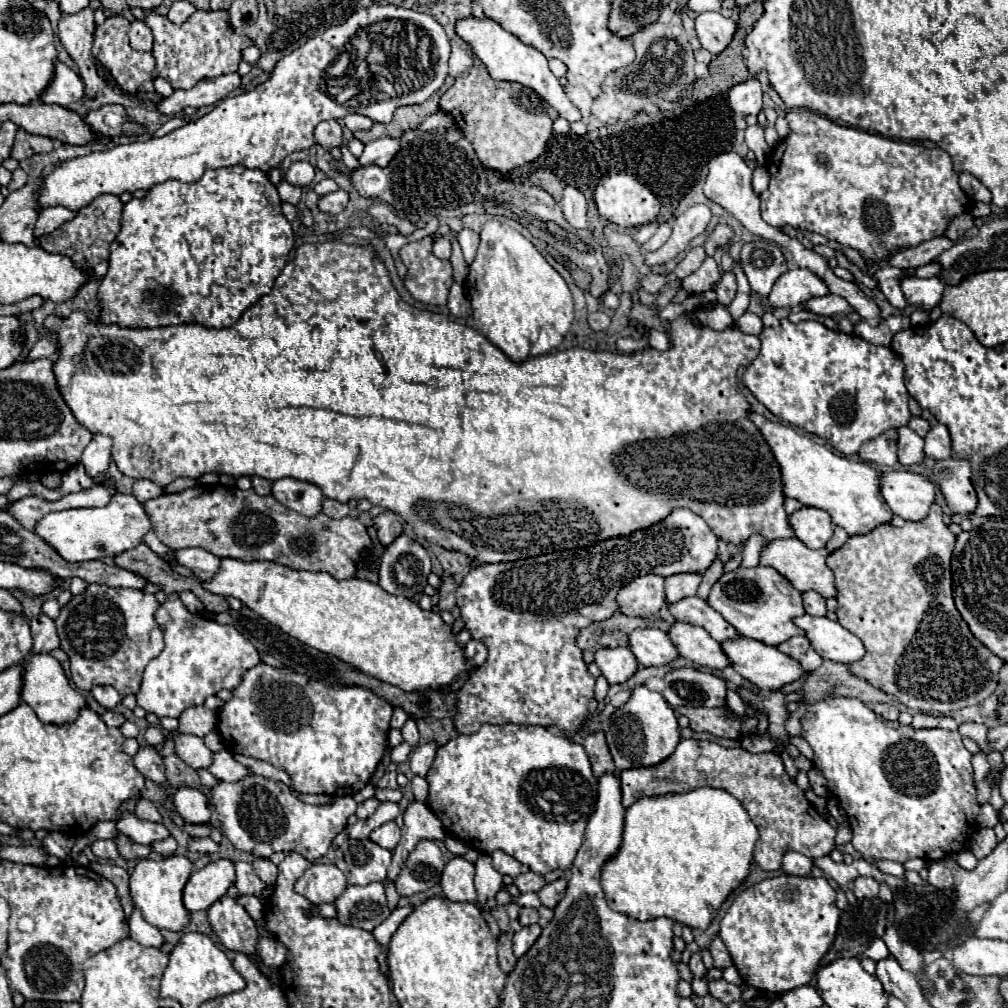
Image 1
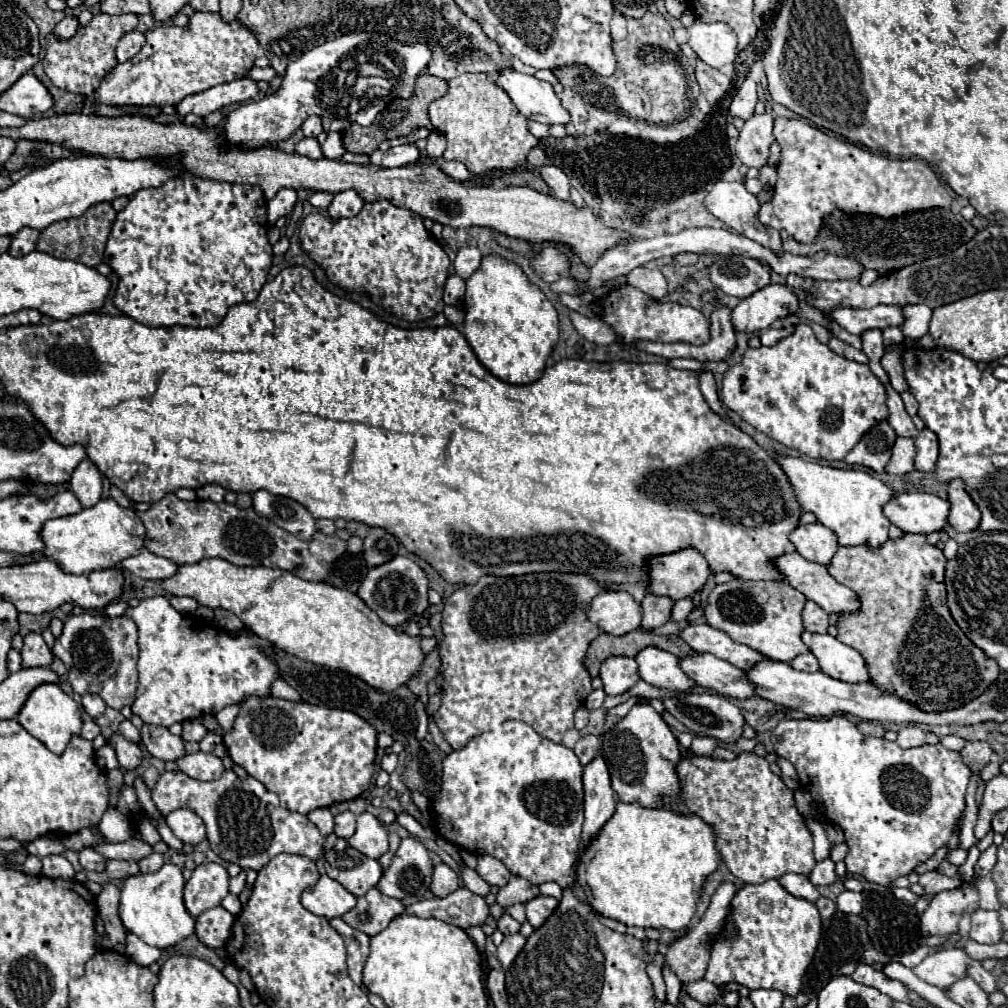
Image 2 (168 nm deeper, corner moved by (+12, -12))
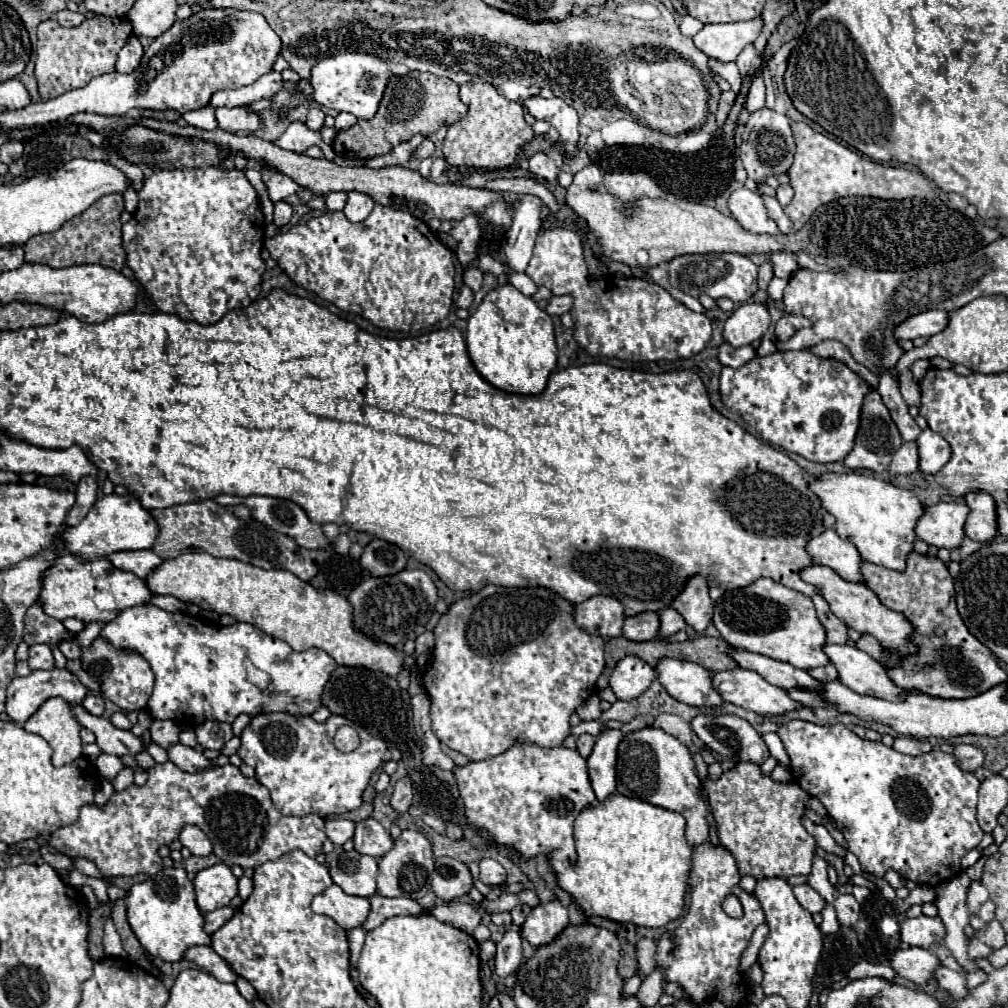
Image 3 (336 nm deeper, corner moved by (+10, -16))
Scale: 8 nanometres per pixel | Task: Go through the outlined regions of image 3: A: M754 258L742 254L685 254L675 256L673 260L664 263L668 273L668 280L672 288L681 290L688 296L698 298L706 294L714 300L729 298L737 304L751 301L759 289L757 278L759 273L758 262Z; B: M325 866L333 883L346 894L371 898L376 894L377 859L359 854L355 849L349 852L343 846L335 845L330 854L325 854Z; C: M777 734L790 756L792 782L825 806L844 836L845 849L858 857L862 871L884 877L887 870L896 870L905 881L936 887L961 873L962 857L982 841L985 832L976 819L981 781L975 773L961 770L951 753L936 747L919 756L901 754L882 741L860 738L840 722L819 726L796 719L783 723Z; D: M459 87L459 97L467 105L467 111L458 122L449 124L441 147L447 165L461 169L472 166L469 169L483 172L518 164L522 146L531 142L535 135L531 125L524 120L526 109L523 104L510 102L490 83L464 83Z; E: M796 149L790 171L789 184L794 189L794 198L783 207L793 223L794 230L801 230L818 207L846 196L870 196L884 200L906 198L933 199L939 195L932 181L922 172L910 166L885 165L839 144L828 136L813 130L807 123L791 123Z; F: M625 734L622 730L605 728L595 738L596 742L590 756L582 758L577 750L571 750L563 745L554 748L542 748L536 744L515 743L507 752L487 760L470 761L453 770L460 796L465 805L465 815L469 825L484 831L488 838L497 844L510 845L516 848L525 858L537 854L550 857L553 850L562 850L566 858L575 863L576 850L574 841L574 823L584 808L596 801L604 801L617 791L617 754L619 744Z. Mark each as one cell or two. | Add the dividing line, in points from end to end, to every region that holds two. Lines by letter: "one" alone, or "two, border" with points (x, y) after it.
A: one
B: one
C: one
D: one
E: one
F: two, border (587, 759), (586, 765), (589, 781), (597, 800)

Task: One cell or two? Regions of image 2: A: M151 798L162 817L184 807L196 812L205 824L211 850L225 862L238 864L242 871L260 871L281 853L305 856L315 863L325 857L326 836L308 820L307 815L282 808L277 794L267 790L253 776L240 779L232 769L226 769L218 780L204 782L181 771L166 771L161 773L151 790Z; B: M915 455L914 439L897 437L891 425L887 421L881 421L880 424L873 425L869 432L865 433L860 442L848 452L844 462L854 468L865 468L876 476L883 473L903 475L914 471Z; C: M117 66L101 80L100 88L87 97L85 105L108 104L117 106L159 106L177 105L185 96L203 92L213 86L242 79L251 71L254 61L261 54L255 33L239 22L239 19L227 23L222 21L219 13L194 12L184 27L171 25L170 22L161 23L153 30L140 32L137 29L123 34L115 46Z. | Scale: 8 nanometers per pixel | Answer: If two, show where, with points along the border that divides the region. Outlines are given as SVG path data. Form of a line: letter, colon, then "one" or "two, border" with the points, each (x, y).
A: one
B: two, border (896, 436), (891, 446), (890, 456), (884, 469), (885, 472)
C: two, border (144, 33), (144, 43), (141, 48), (126, 61), (119, 63)

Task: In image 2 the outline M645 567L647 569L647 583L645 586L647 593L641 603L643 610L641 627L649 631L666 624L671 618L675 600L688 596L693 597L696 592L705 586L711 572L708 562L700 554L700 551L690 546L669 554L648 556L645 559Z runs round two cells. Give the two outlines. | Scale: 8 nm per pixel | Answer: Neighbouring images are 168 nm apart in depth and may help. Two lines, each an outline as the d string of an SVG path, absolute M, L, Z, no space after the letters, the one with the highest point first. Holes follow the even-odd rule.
M688 546L680 551L669 554L651 555L645 559L647 569L646 591L656 596L668 596L672 600L680 600L688 596L693 597L705 586L710 576L710 566L704 556L696 548Z
M646 593L641 603L643 610L641 627L644 630L653 631L666 624L671 618L674 602L675 600L669 599L668 596Z

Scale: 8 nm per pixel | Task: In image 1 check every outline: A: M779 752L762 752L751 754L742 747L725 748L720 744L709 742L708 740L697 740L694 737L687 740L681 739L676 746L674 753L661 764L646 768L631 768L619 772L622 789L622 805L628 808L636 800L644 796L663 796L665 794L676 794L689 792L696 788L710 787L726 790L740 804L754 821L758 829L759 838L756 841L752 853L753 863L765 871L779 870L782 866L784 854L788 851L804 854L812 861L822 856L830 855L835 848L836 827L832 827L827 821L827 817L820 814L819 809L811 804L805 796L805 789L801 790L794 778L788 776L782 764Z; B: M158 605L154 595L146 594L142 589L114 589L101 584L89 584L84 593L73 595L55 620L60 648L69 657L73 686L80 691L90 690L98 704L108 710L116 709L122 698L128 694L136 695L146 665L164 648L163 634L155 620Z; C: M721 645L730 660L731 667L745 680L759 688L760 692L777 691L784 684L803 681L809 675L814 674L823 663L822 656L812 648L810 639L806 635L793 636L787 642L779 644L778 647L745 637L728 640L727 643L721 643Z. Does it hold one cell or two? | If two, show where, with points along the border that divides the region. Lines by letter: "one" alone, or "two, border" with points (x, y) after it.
A: one
B: two, border (91, 691), (96, 685), (107, 684), (111, 685), (122, 697)
C: two, border (777, 648), (797, 659), (812, 673)

